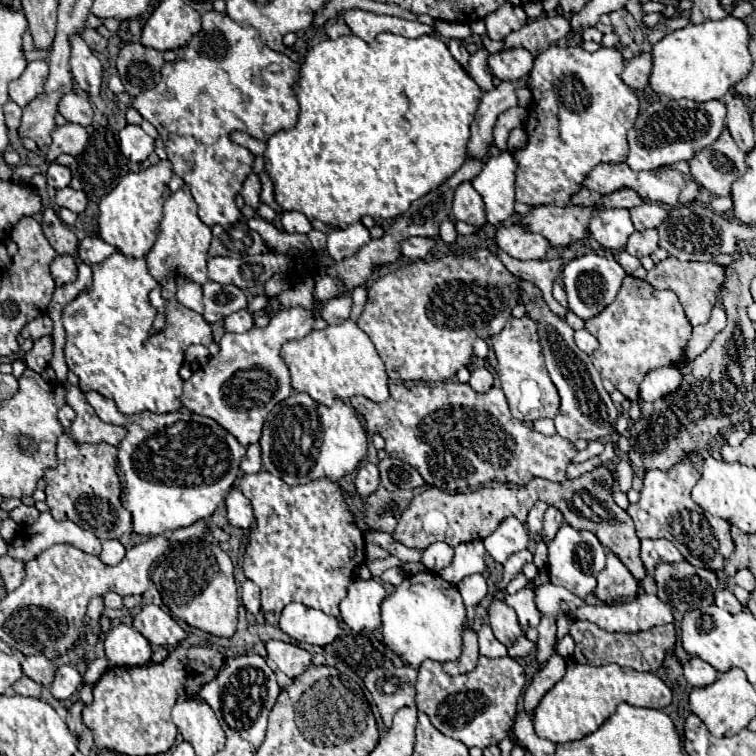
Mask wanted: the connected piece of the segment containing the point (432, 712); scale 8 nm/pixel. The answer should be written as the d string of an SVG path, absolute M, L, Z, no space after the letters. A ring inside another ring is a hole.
M479 657L471 673L449 677L437 661L425 661L417 675L417 709L427 713L431 723L447 737L453 737L467 747L489 747L509 737L519 701L525 689L525 671L517 659L487 659Z

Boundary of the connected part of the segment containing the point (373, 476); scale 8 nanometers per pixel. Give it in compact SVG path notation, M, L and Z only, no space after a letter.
M363 463L361 469L359 469L359 473L357 473L355 485L357 485L357 493L359 495L371 495L371 493L375 493L377 487L379 487L379 469L377 469L377 465Z

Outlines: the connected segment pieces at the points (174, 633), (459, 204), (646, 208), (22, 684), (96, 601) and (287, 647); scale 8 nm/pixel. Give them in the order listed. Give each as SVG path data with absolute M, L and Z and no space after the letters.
M147 605L139 615L133 619L133 627L153 645L169 647L179 645L183 639L187 639L187 631L161 607Z
M469 181L461 183L461 185L455 189L453 217L455 217L457 221L469 223L469 225L483 225L483 223L485 223L483 199L479 199L479 193L471 187Z
M647 201L645 205L633 207L629 211L631 211L631 221L633 221L637 231L657 229L663 223L663 219L667 217L667 209L655 201Z
M21 677L15 685L13 685L13 691L17 695L25 695L25 697L39 697L41 695L41 685L31 681L29 677Z
M93 597L91 603L89 603L89 607L87 607L87 615L89 615L91 619L97 621L97 619L101 619L103 609L105 609L105 605L103 605L103 597Z
M265 641L265 649L269 659L277 665L277 669L291 679L299 677L311 665L311 653L297 645L283 641Z

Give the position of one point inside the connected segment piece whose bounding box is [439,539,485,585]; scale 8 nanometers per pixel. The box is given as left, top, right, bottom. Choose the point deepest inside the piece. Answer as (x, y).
(469, 558)

